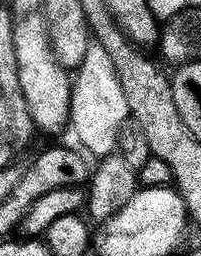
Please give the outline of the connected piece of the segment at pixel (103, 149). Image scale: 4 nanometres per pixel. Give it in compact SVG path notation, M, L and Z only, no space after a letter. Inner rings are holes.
M92 43L88 51L84 51L84 59L72 77L69 128L74 128L74 137L79 141L77 144L91 158L101 159L117 150L120 127L127 120L124 90L120 88L120 79L116 79L112 58L102 45Z

